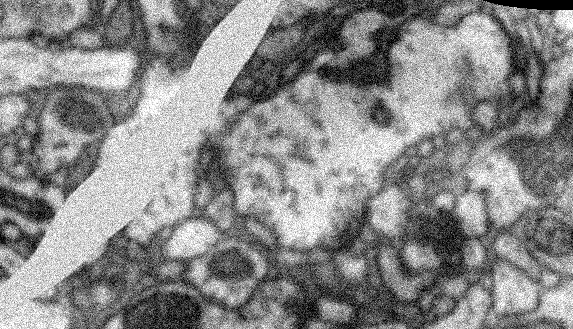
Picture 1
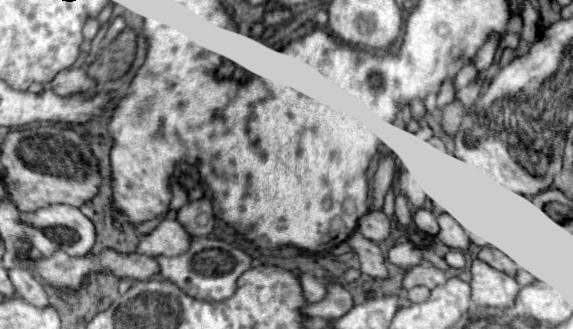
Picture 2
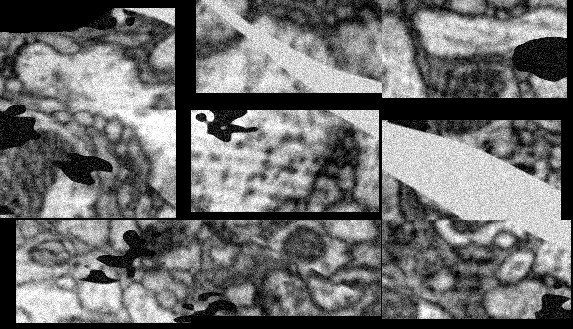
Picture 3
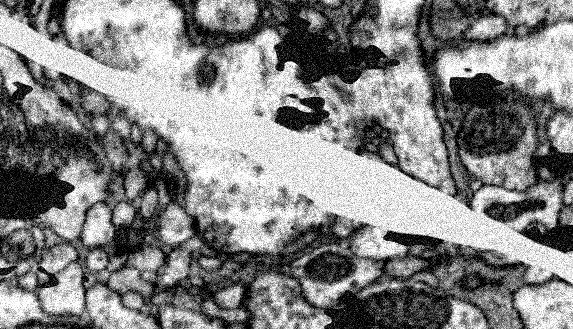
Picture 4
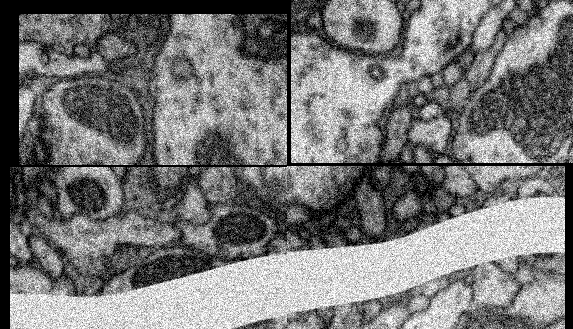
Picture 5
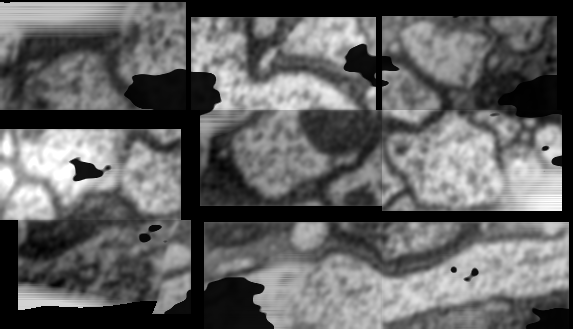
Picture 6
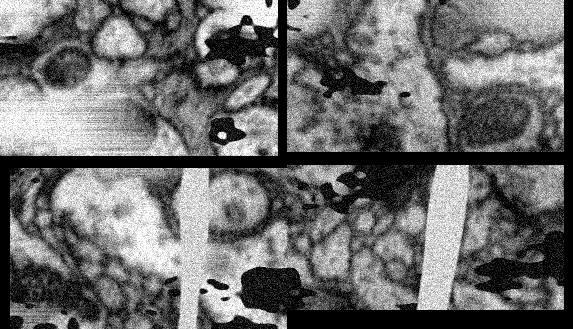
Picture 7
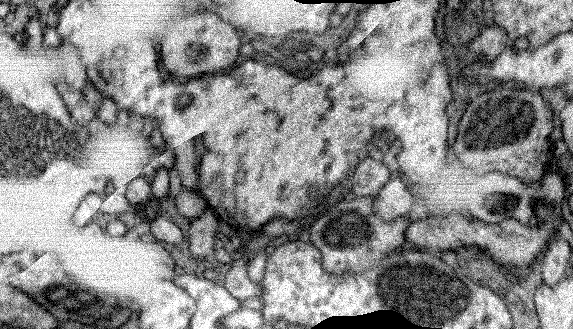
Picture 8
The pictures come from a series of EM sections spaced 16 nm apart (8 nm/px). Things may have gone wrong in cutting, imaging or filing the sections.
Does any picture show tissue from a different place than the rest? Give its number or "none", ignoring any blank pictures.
6

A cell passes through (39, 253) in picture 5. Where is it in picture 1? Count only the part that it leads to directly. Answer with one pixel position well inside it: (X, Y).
(11, 263)

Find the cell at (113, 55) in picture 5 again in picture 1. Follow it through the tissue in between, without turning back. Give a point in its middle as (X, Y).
(86, 39)

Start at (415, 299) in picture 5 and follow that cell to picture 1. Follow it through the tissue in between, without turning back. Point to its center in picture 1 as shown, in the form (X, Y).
(443, 305)

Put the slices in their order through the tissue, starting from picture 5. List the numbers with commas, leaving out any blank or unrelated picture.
5, 8, 2, 7, 4, 3, 1

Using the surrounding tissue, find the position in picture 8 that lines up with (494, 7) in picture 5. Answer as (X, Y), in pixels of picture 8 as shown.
(66, 39)

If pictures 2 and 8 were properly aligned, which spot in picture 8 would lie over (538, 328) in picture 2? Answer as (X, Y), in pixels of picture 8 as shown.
(41, 296)

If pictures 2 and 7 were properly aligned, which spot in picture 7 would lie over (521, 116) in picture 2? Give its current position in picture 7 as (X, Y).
(29, 286)

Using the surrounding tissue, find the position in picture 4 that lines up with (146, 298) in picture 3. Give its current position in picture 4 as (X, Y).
(109, 300)

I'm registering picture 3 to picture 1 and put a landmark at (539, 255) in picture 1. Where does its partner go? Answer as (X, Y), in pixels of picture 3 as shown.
(69, 266)

